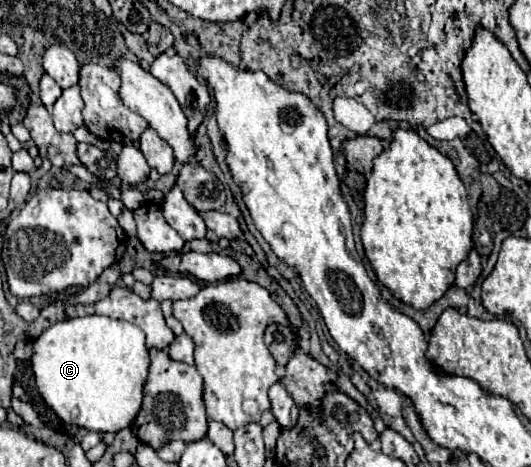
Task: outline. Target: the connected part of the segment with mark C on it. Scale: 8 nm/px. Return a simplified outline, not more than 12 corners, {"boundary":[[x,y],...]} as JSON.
{"boundary":[[88,315],[34,341],[64,423],[130,427],[148,361],[136,325]]}

